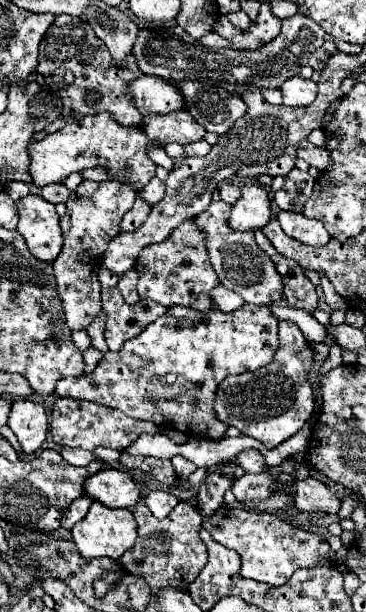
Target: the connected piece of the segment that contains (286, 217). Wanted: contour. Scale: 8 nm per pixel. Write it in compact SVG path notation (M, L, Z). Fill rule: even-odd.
M279 212L277 220L283 228L283 232L303 244L309 246L323 246L331 240L329 232L323 228L321 220L311 220L303 214L295 214L295 212Z

